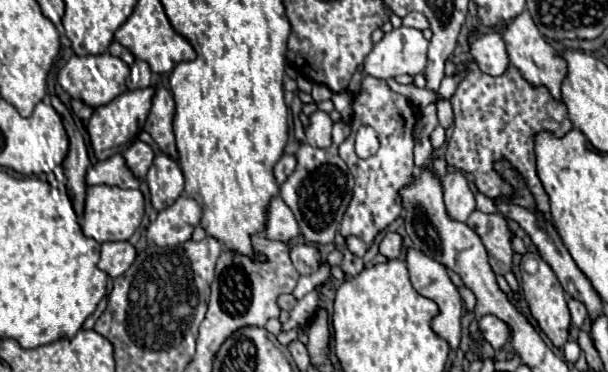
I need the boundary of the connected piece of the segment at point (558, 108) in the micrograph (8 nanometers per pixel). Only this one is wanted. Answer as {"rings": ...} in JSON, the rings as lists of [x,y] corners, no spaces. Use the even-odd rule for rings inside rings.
{"rings":[[[509,66],[501,76],[489,74],[469,74],[461,80],[455,96],[451,98],[455,124],[453,124],[453,138],[447,142],[447,164],[471,172],[475,176],[477,188],[487,194],[489,198],[507,196],[513,188],[493,170],[493,162],[507,158],[513,168],[519,170],[523,180],[527,182],[529,190],[537,200],[537,210],[551,218],[549,214],[549,196],[545,194],[541,180],[537,178],[535,170],[535,154],[533,154],[533,134],[541,130],[551,130],[557,136],[567,134],[573,124],[567,116],[567,108],[563,102],[555,100],[545,86],[529,84],[521,72]]]}

